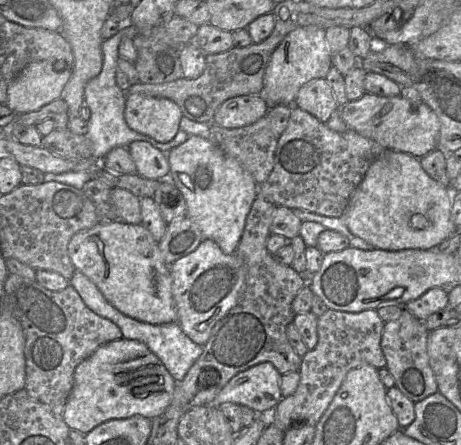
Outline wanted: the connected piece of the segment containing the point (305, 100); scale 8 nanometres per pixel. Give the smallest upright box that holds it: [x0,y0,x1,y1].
[294,78,339,123]

